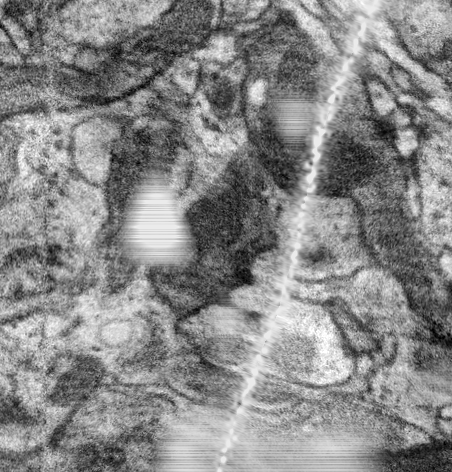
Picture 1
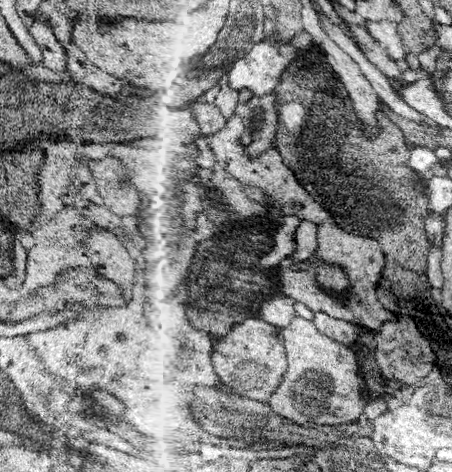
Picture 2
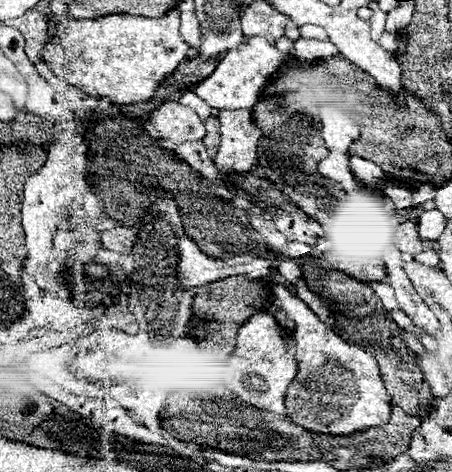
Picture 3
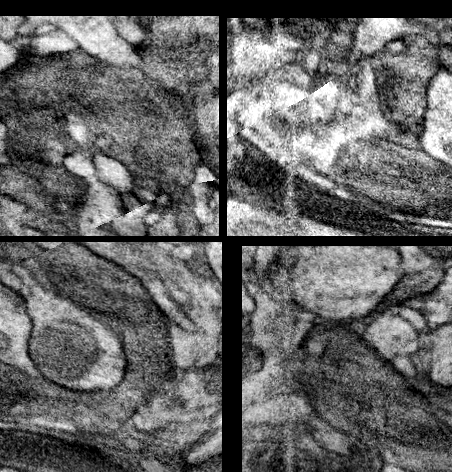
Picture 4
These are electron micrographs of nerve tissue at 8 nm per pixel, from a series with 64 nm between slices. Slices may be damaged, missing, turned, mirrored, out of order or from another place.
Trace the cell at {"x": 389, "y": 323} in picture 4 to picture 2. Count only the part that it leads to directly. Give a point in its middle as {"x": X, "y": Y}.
{"x": 211, "y": 122}

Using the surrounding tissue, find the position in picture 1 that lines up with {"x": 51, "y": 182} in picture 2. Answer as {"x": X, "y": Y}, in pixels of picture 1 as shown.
{"x": 26, "y": 147}

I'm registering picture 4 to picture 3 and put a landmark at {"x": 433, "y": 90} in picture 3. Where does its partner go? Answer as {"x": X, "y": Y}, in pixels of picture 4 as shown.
{"x": 177, "y": 82}

